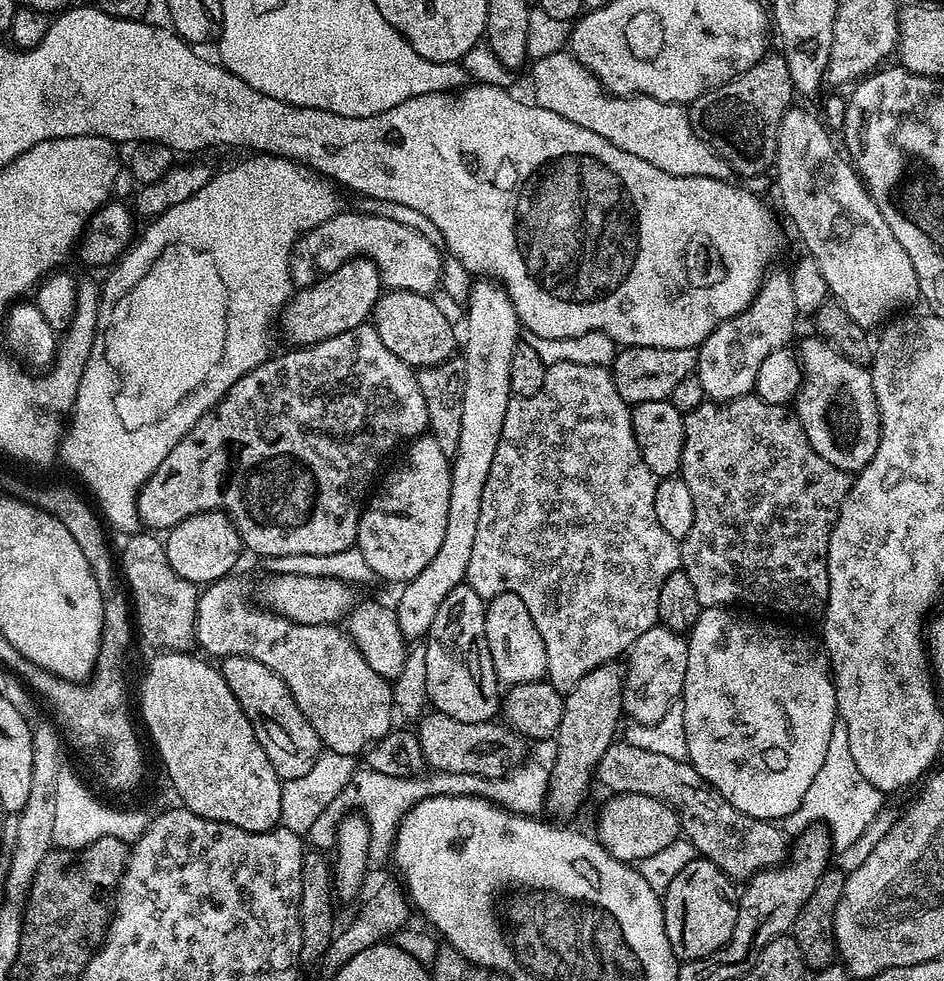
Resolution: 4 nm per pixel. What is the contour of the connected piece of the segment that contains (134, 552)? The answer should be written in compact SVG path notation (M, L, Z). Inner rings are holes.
M140 530L124 541L124 553L121 556L119 553L118 564L124 567L124 576L128 579L127 591L134 605L134 624L139 639L141 636L152 650L191 649L196 644L197 585L174 574L174 566L170 566L166 558L164 541L159 535Z

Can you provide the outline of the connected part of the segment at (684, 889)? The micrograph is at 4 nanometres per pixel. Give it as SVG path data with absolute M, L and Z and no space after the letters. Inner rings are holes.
M697 858L682 866L674 882L662 893L666 938L672 953L681 961L707 960L736 932L736 923L741 919L736 909L737 885L726 873L714 866L714 862Z

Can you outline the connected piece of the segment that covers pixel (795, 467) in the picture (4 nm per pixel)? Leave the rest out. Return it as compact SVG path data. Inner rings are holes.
M755 394L740 396L737 400L727 402L705 402L699 404L694 410L684 413L684 445L678 475L686 482L686 486L690 486L690 494L694 497L694 526L690 526L690 534L686 534L683 540L679 541L680 568L694 585L694 594L698 598L701 609L757 604L760 608L769 608L770 611L781 612L784 616L823 617L830 590L828 577L830 534L838 522L838 514L846 498L846 493L840 492L840 488L850 491L853 477L844 480L844 476L840 476L842 470L836 472L838 466L832 465L828 468L831 463L826 462L826 458L822 458L822 454L814 450L814 446L810 446L810 438L806 438L806 430L802 430L802 426L796 428L799 421L791 407L783 404L767 404L758 399Z

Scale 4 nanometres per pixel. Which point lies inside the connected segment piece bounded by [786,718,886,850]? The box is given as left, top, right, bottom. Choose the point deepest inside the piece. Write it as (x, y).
(839, 799)

